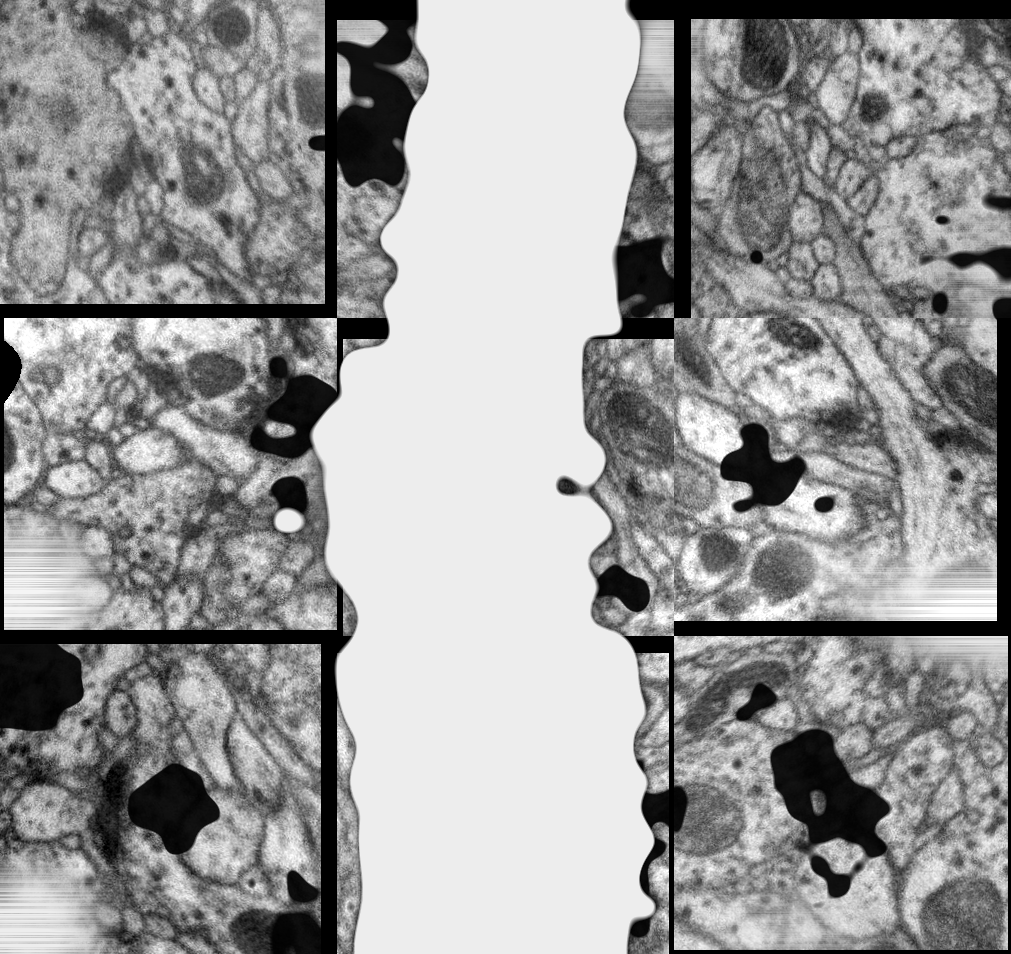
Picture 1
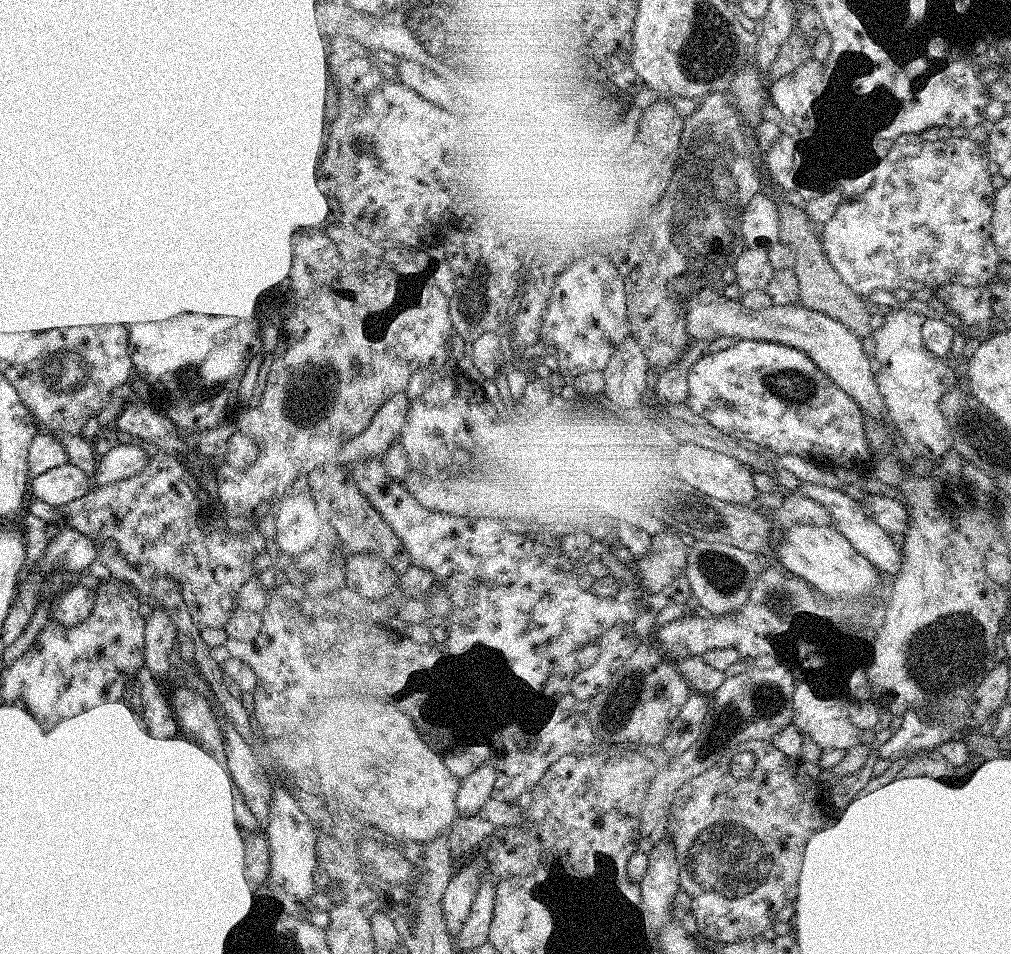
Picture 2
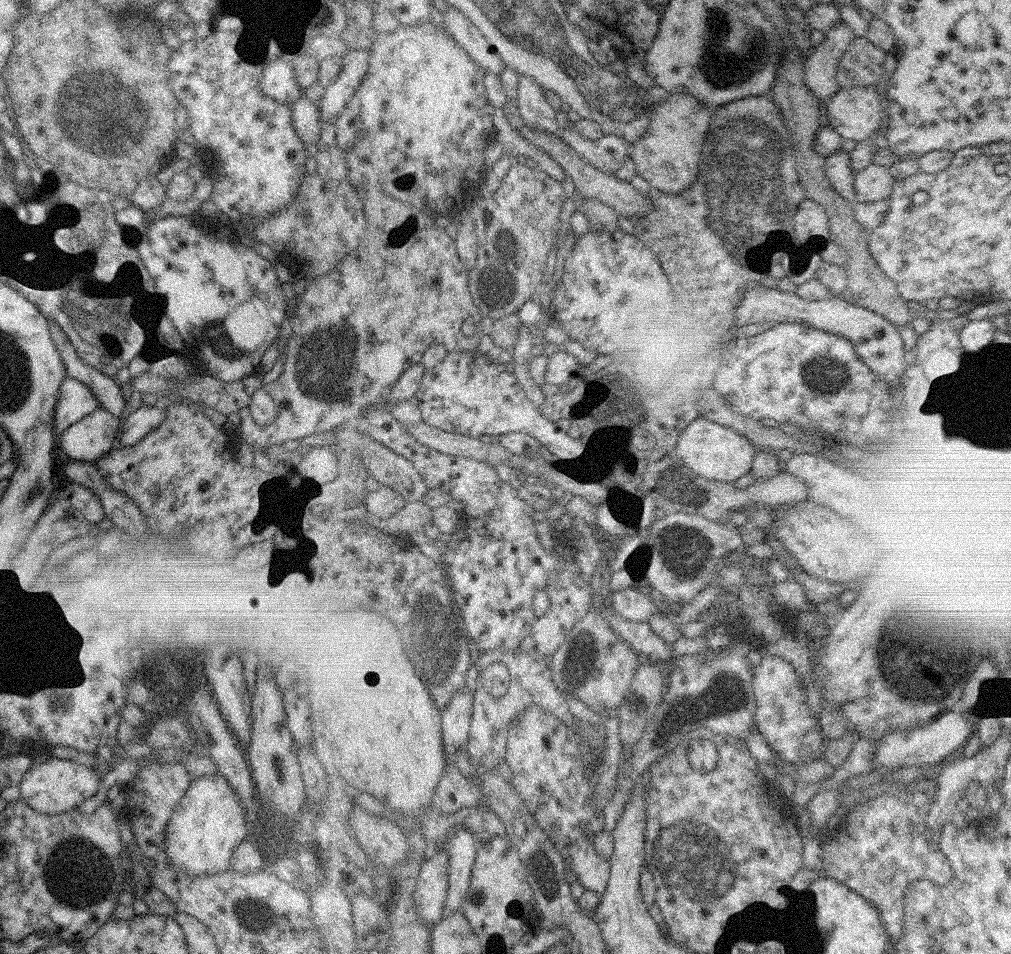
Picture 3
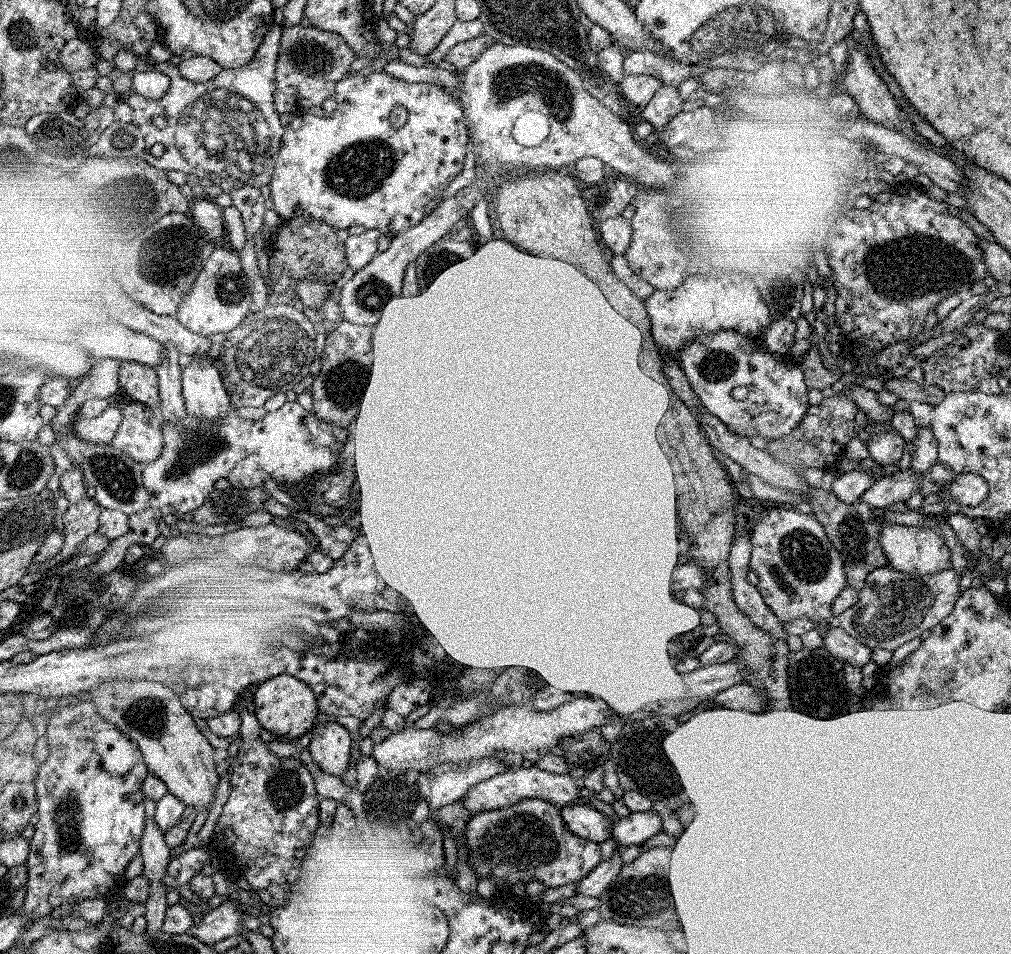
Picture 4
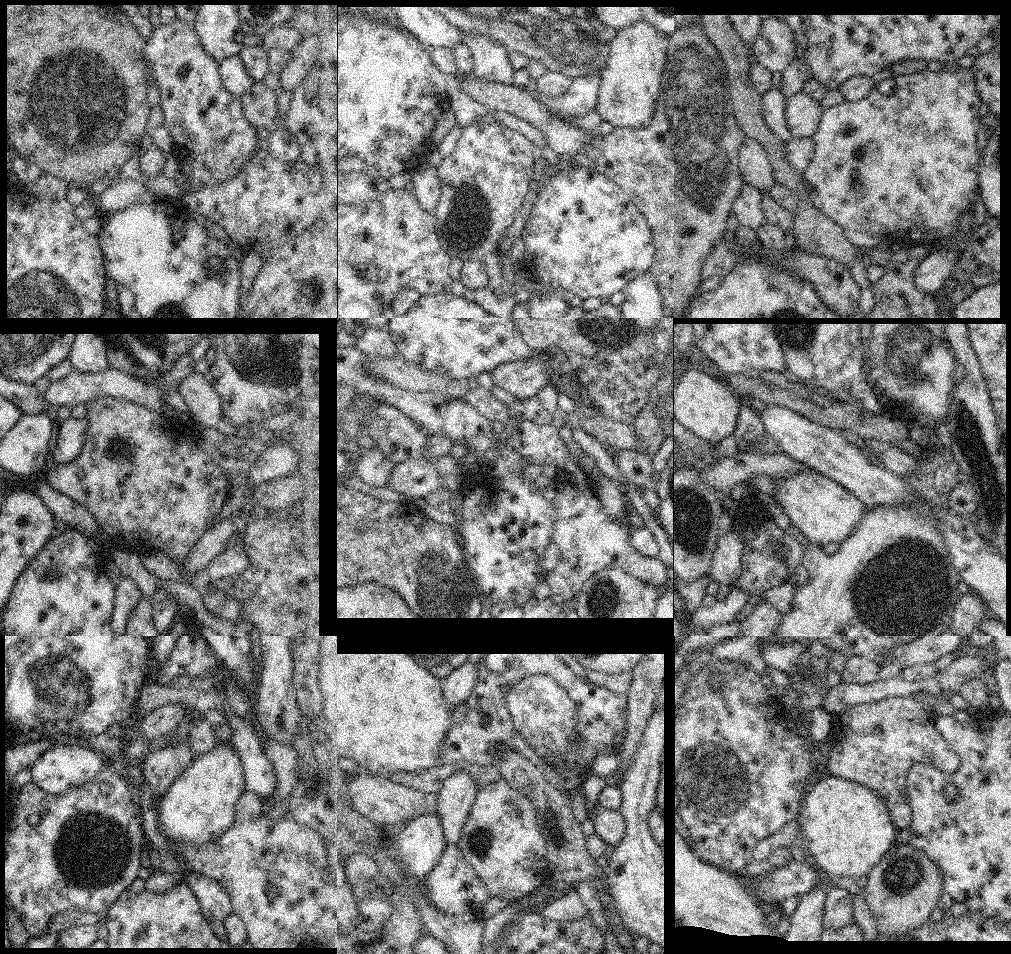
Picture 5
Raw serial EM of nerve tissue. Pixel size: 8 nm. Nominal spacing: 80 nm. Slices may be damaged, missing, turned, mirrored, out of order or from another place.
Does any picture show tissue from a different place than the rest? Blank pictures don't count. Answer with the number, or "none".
4

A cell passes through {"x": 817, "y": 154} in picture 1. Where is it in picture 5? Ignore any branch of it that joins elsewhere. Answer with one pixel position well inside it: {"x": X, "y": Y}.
{"x": 775, "y": 103}

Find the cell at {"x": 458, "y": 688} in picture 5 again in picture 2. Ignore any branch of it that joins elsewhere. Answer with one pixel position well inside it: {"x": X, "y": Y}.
{"x": 475, "y": 791}

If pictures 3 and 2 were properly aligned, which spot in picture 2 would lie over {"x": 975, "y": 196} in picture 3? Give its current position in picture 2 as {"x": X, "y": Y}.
{"x": 917, "y": 182}

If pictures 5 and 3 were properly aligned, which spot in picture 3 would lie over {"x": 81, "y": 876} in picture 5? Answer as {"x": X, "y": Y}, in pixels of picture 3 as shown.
{"x": 67, "y": 896}

